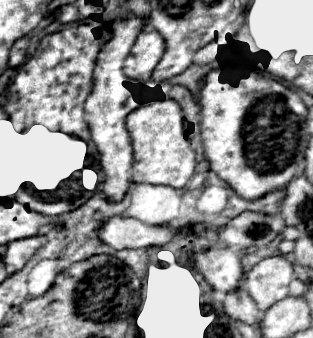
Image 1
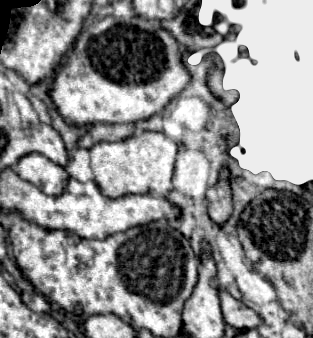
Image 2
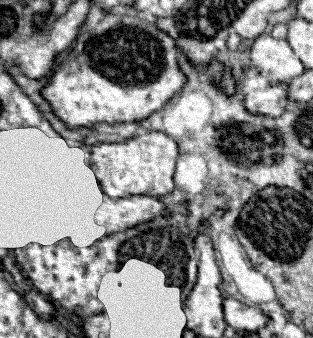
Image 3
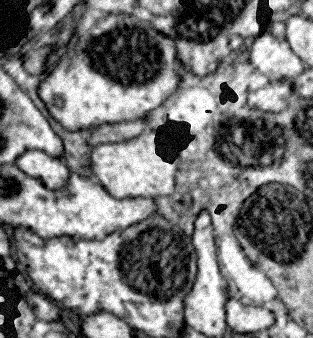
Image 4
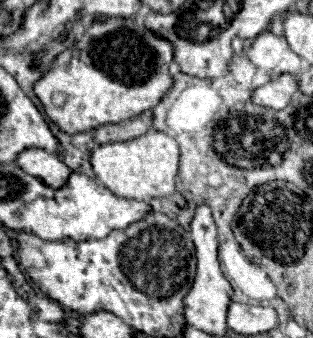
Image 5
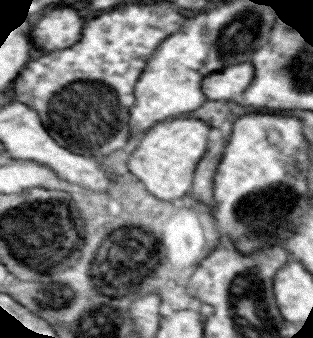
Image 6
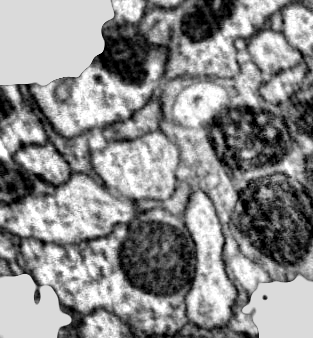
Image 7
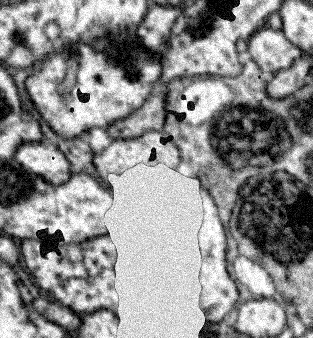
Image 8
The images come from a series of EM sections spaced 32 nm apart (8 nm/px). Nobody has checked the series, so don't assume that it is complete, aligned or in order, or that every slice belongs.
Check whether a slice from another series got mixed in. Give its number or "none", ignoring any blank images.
none

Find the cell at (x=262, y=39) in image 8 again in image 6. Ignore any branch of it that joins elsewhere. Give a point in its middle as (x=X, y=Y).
(x=180, y=331)

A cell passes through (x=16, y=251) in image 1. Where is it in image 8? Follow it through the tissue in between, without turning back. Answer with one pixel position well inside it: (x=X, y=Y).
(x=256, y=319)

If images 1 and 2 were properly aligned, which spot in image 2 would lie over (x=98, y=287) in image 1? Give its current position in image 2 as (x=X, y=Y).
(x=271, y=234)

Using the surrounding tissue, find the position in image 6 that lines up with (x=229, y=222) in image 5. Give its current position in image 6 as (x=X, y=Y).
(x=70, y=195)

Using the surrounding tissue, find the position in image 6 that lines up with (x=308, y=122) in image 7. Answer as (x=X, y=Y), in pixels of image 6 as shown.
(x=102, y=318)

